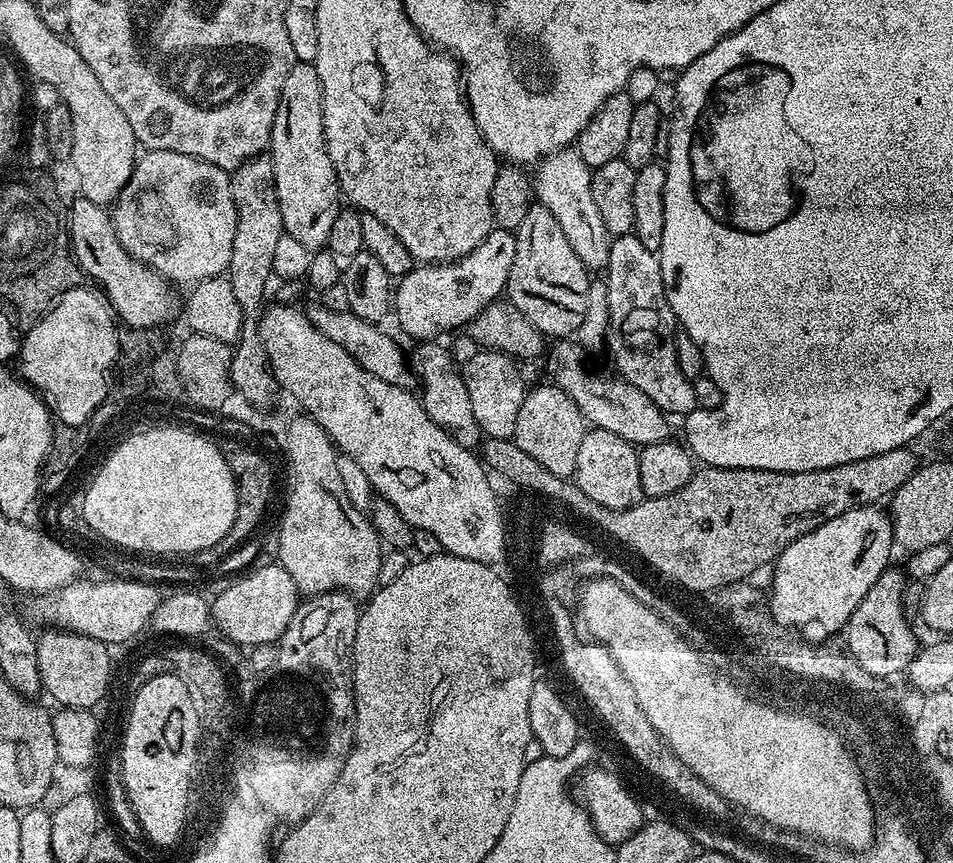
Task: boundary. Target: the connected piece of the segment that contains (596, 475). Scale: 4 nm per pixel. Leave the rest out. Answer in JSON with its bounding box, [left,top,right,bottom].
[574,427,645,510]

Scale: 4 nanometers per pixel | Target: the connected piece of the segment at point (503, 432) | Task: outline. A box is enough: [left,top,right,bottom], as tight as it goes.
[462,349,526,439]

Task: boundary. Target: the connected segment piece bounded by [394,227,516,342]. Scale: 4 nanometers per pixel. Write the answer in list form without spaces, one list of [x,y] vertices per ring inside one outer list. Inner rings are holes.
[[[493,227],[490,234],[470,254],[451,264],[420,264],[399,277],[394,288],[394,316],[400,328],[416,342],[432,342],[443,332],[471,325],[487,304],[497,303],[508,287],[514,266],[516,233]]]

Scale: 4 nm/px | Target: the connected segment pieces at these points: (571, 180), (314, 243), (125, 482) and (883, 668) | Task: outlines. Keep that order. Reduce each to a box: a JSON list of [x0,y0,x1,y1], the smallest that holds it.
[[534,147,610,270],[270,63,342,249],[84,426,236,558],[844,566,920,678]]

